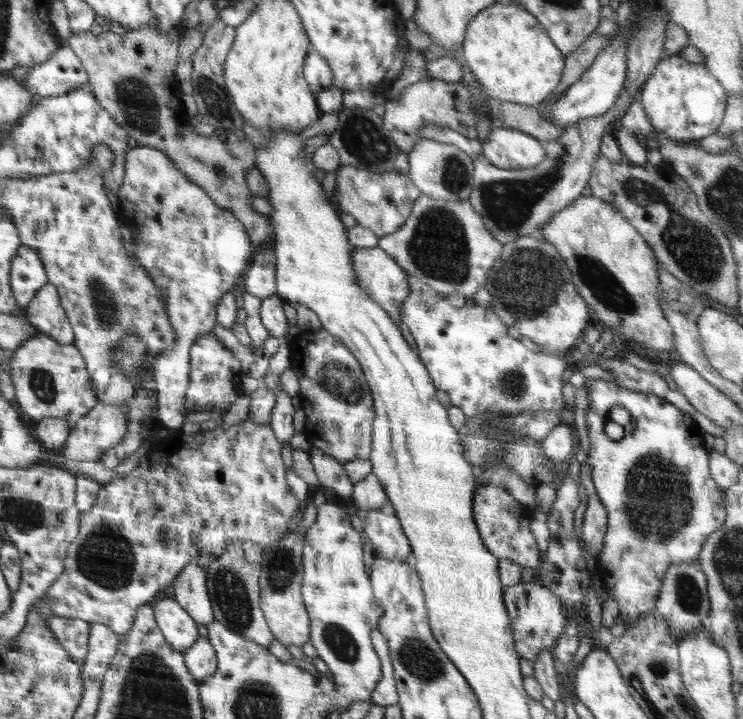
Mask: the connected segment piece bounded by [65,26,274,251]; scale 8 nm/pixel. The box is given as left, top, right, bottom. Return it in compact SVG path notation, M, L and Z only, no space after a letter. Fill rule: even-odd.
M140 26L136 30L128 30L124 35L113 33L111 30L100 36L94 36L90 31L72 34L65 43L74 51L86 70L88 83L93 89L98 104L112 115L114 121L128 133L130 138L134 138L139 145L161 150L190 181L200 185L210 198L214 199L218 207L230 210L232 215L246 227L248 238L255 251L272 246L274 226L270 215L260 214L258 210L254 210L254 206L250 206L250 197L253 195L250 194L246 184L246 171L256 168L253 143L243 136L227 140L221 139L216 134L202 136L196 133L188 122L190 117L183 106L175 76L179 39L178 31L160 33L150 26Z

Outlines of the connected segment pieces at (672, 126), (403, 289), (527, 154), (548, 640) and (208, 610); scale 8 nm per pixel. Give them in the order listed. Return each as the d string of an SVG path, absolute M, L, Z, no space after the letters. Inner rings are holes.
M676 54L658 62L642 86L640 102L647 122L656 130L664 132L670 140L697 143L720 128L727 108L727 94L704 64L689 62Z
M354 247L352 250L352 265L356 273L358 285L367 292L383 310L386 310L394 322L400 320L405 301L410 297L410 283L406 270L394 258L380 247L372 248Z
M504 126L492 128L482 143L482 154L490 164L503 169L521 169L541 163L546 150L530 134Z
M532 580L520 582L514 586L504 586L504 605L510 617L510 630L514 635L514 649L518 658L536 661L538 653L546 647L553 647L558 639L565 634L566 622L569 620L560 598L552 594L548 588Z
M190 559L172 585L176 602L190 614L196 624L208 626L214 621L214 615L206 582L207 570Z

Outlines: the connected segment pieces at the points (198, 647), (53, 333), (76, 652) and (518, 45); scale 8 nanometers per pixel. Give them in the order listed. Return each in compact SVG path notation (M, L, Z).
M198 637L194 644L183 652L186 668L190 671L198 684L206 679L217 669L217 658L214 647L206 638Z
M48 283L38 290L24 312L30 323L44 335L58 343L73 343L73 331L55 286Z
M52 615L48 617L46 626L54 634L54 638L70 653L72 661L82 666L88 652L90 623L79 618Z
M495 2L481 10L468 23L461 54L484 95L532 106L554 92L565 65L565 57L537 18L515 3Z

